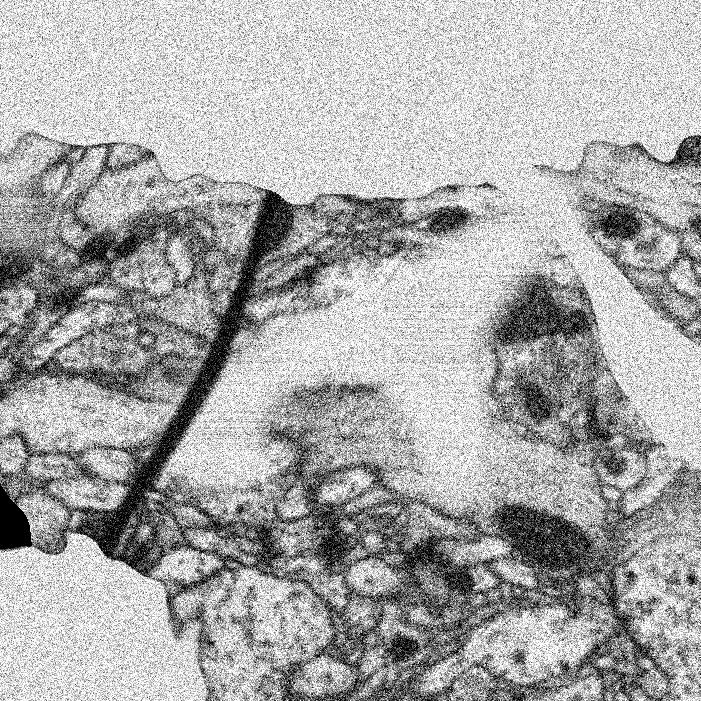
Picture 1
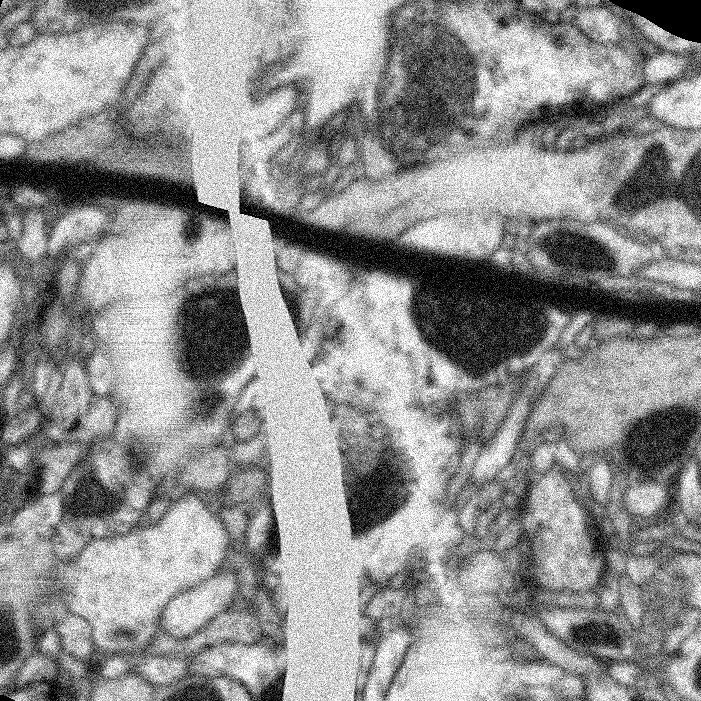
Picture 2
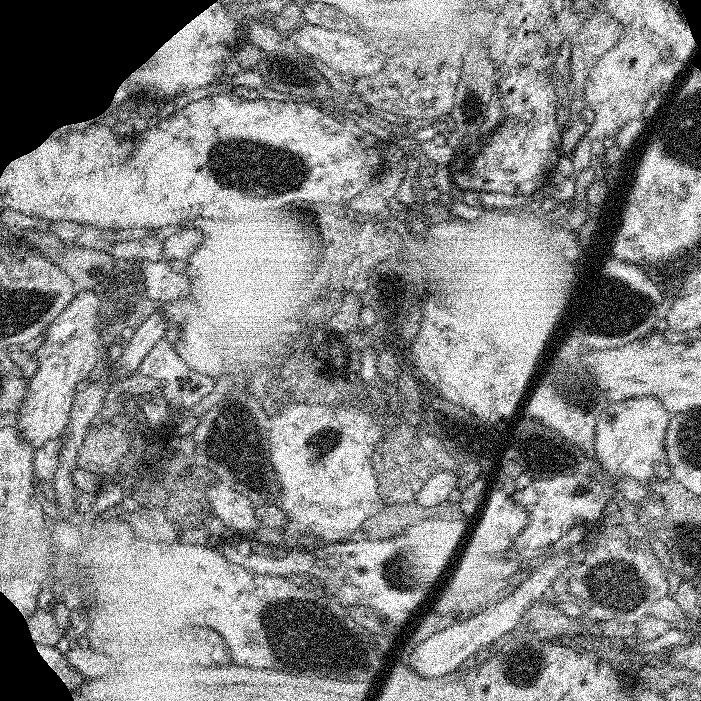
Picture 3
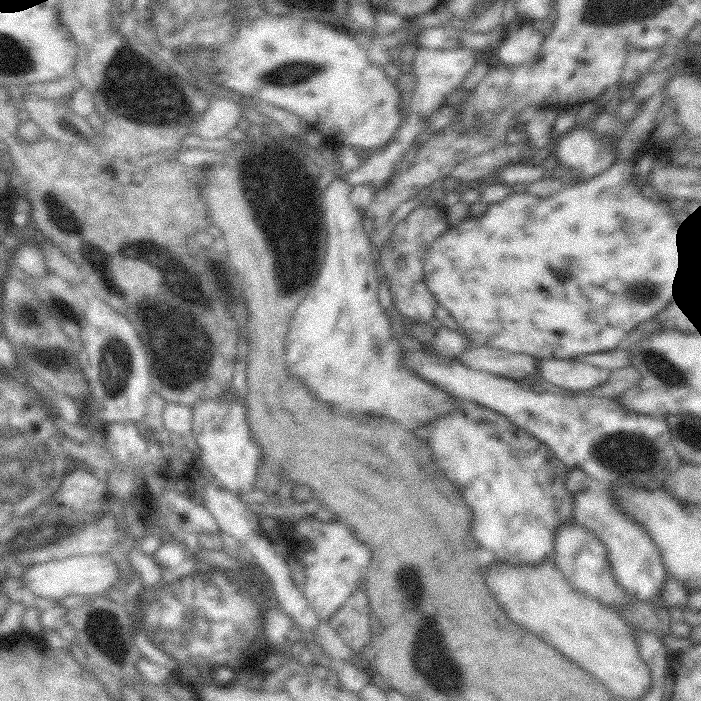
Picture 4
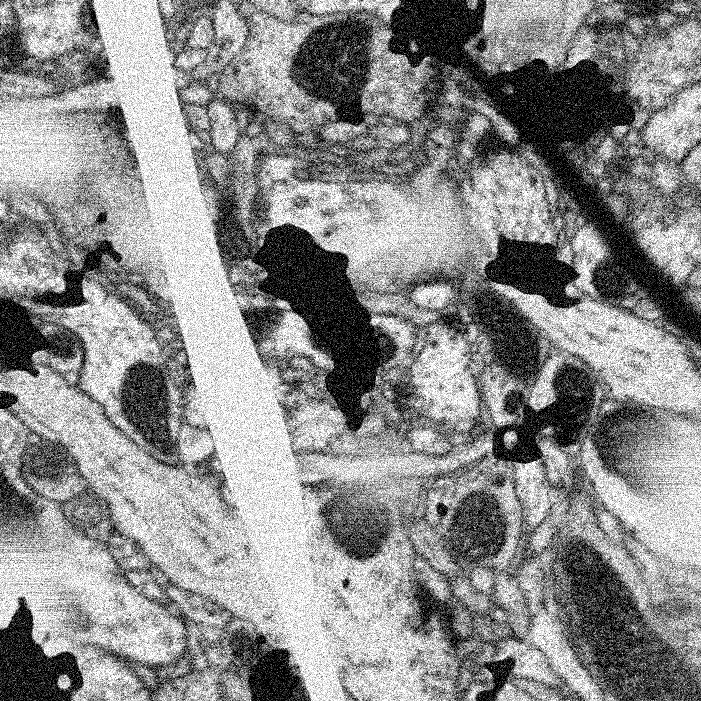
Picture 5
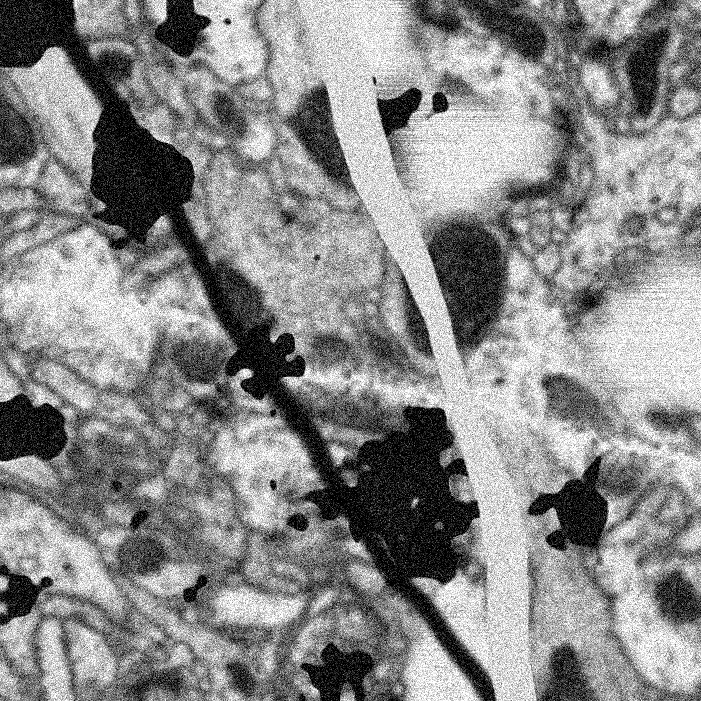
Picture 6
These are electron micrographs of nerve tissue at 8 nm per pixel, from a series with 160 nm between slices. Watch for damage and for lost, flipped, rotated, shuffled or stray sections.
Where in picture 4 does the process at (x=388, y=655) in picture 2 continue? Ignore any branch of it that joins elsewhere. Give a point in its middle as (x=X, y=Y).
(x=574, y=375)

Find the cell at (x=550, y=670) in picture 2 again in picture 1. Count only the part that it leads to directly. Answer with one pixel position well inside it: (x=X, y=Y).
(x=324, y=675)

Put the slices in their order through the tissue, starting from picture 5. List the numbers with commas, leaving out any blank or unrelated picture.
5, 3, 6, 4, 1, 2

